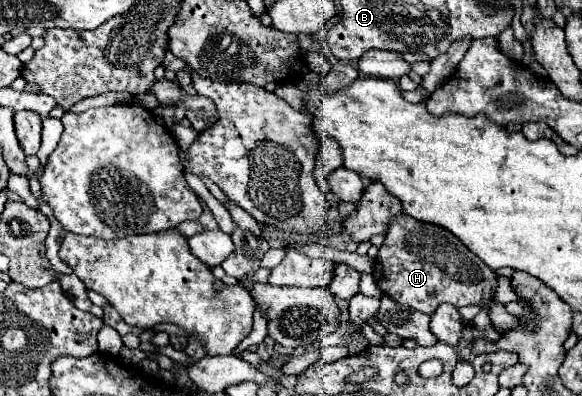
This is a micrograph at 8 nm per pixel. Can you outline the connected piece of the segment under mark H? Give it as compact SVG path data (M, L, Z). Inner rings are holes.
M406 214L390 220L386 240L380 246L372 274L386 296L428 316L434 314L436 306L442 302L448 302L456 308L476 304L488 310L492 326L502 328L504 332L510 332L524 324L524 320L508 314L504 306L498 306L498 302L494 302L498 286L494 270L484 266L484 262L476 258L476 254L472 254L468 248L464 248L462 242L448 230L416 222Z

